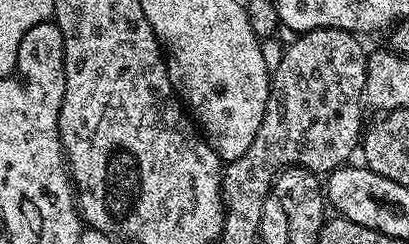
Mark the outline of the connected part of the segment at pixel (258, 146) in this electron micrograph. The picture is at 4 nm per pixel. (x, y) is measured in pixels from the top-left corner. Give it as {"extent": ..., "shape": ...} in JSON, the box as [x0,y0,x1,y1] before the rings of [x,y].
{"extent":[245,29,368,182],"shape":[[[314,29],[308,33],[298,34],[294,38],[295,42],[283,53],[283,58],[279,61],[279,66],[274,66],[271,73],[271,97],[267,100],[267,116],[264,117],[253,143],[249,143],[249,151],[245,151],[246,157],[251,157],[251,161],[259,161],[263,165],[263,173],[267,182],[274,182],[275,176],[287,169],[291,165],[300,165],[306,169],[311,169],[320,175],[326,174],[332,167],[346,165],[356,156],[357,150],[361,145],[361,134],[365,129],[363,121],[363,109],[365,110],[365,79],[367,78],[367,58],[368,50],[363,50],[363,45],[358,36],[354,33],[347,33],[344,29]]]}

